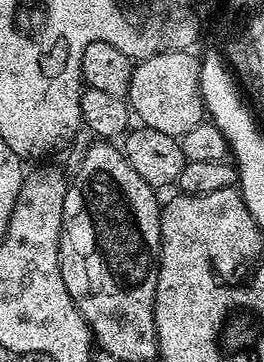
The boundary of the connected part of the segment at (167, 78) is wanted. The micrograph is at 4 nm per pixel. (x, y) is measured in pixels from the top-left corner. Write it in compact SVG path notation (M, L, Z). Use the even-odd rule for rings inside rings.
M168 51L142 58L135 65L126 100L140 126L176 139L183 137L185 131L205 120L200 58L191 51Z

